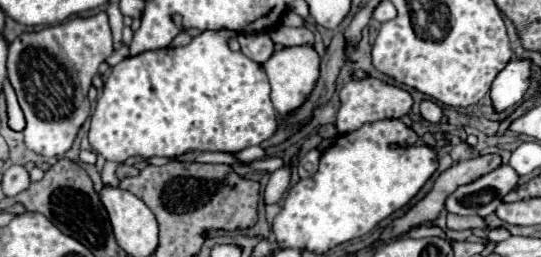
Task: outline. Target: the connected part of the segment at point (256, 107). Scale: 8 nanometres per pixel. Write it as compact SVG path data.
M231 30L205 31L187 47L167 47L125 57L113 67L105 89L95 105L89 129L91 149L107 161L123 163L129 157L169 157L177 159L185 153L225 151L237 153L251 145L261 145L277 131L277 111L269 99L269 81L263 67L241 51L231 51L227 39Z

